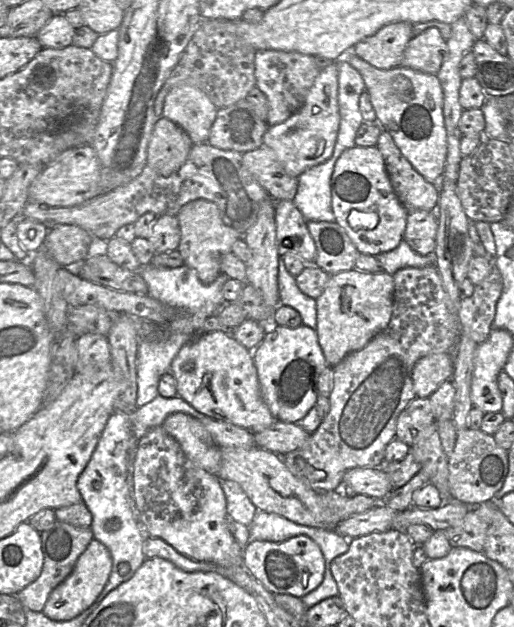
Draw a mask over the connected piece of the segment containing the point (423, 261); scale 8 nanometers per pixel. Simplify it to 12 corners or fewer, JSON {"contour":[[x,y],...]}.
{"contour":[[404,239],[375,255],[391,275],[407,267],[436,266],[434,252],[419,255]]}

